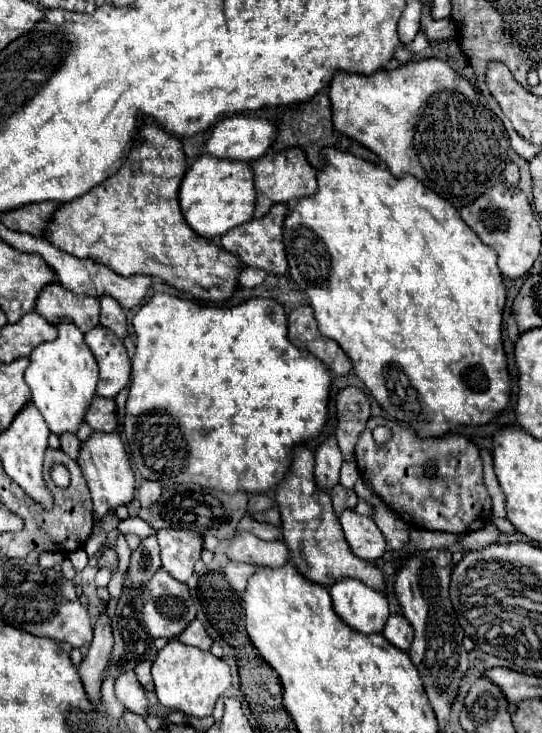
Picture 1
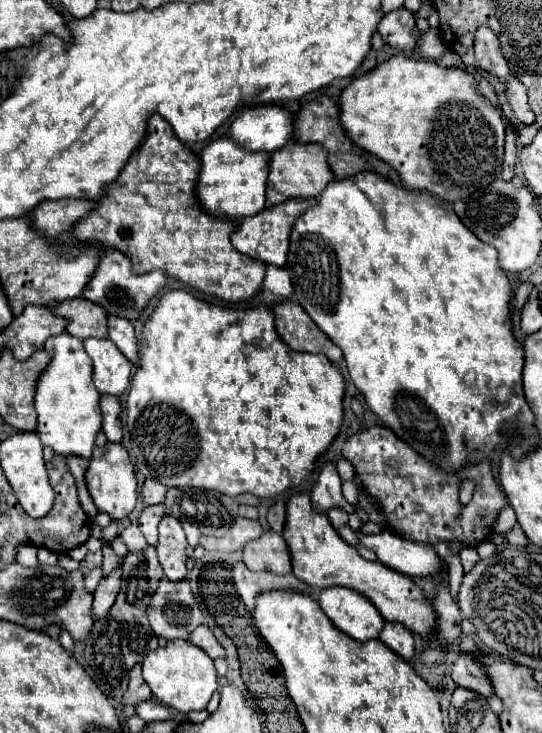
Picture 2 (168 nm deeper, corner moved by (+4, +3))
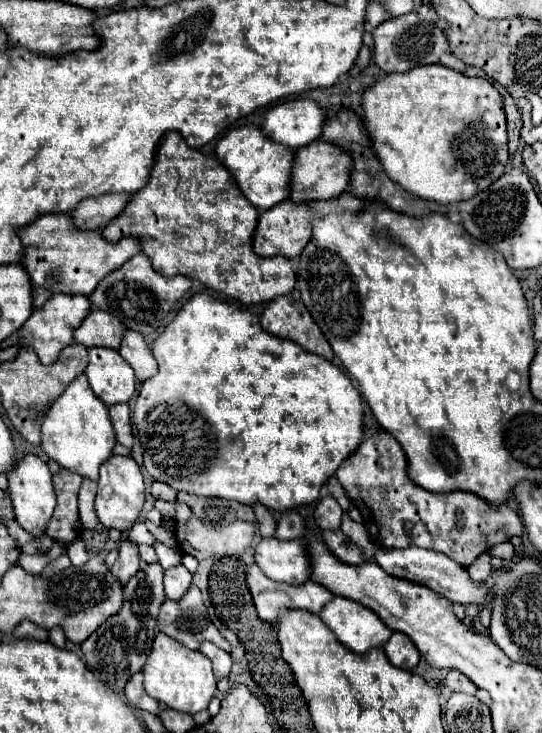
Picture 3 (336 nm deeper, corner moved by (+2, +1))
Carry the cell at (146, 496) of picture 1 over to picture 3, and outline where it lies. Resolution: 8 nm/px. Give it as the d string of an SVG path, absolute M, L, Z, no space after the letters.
M153 483L151 485L151 493L153 493L153 497L155 499L163 499L163 501L171 501L171 503L175 503L175 491L169 487L169 485L165 485L165 483Z

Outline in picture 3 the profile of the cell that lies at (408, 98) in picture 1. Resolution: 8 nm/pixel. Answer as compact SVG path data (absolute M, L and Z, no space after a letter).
M427 65L427 67L415 67L403 75L395 73L395 75L385 75L381 77L377 83L373 83L371 87L367 87L363 91L361 97L361 107L363 107L363 121L367 127L367 133L371 135L371 143L375 143L375 155L379 155L379 161L383 163L383 169L387 171L387 175L391 175L391 179L395 183L399 183L405 191L411 191L413 195L421 197L421 199L429 199L435 203L459 203L465 199L475 197L479 191L485 191L493 181L497 181L507 165L509 165L509 153L507 153L507 127L505 127L505 111L503 111L503 97L499 95L499 91L495 89L495 85L485 79L485 77L467 77L463 73L457 73L453 69L447 69L443 65Z

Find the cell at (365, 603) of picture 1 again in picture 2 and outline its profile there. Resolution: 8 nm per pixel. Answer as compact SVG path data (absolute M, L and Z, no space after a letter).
M329 587L321 591L319 605L339 631L361 643L377 639L385 625L375 605L351 589Z

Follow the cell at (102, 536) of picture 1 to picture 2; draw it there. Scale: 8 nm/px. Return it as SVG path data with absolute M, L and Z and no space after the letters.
M129 525L121 535L119 539L123 539L129 547L129 551L145 551L147 549L147 541L143 537L143 533L139 531L137 525Z

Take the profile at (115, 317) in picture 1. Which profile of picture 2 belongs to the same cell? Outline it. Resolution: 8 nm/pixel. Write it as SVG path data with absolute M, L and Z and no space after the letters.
M109 315L109 339L117 345L117 349L133 365L137 365L137 361L139 361L139 347L137 347L137 337L135 337L133 325L129 321Z

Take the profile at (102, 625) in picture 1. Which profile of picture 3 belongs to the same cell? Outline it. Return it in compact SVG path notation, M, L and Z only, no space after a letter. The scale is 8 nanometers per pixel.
M125 541L119 547L119 557L115 561L115 565L111 567L111 573L115 575L115 579L119 579L119 583L127 583L127 579L131 579L135 573L139 571L139 553L137 553L137 545L131 545L129 541Z

